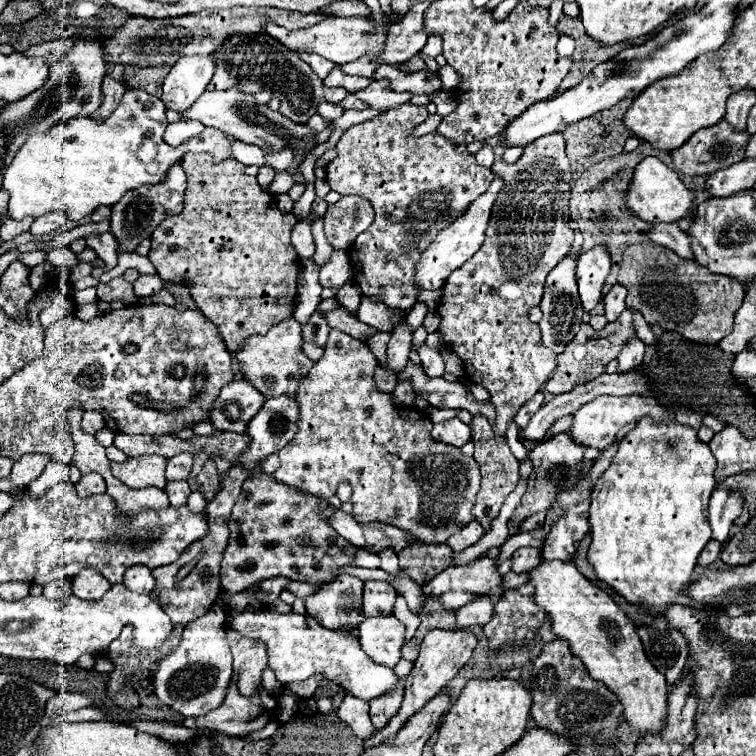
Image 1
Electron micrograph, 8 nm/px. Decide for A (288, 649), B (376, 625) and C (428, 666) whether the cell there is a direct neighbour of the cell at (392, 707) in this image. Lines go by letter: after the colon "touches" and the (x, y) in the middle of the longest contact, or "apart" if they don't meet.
A: touches (386, 694)
B: apart
C: touches (396, 712)

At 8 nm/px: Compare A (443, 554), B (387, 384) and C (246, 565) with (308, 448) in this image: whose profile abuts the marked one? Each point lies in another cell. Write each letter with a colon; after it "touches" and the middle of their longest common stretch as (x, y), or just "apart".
A: touches (430, 542)
B: touches (374, 382)
C: touches (299, 488)

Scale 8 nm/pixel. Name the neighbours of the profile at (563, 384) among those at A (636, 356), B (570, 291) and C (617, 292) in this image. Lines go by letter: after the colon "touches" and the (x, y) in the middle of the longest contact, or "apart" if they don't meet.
A: touches (624, 344)
B: touches (570, 340)
C: touches (618, 316)

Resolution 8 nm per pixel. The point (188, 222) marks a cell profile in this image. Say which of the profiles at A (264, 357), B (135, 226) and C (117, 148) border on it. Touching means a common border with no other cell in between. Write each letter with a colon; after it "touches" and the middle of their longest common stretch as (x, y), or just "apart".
A: touches (262, 334)
B: touches (182, 202)
C: touches (206, 151)

